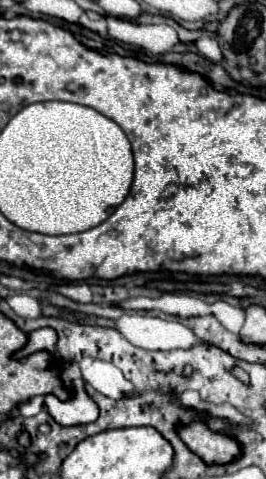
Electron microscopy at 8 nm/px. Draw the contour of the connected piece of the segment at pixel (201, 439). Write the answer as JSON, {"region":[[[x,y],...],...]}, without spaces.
{"region":[[[193,421],[191,425],[179,427],[179,437],[205,463],[229,463],[239,457],[237,441],[211,431],[205,421]]]}

